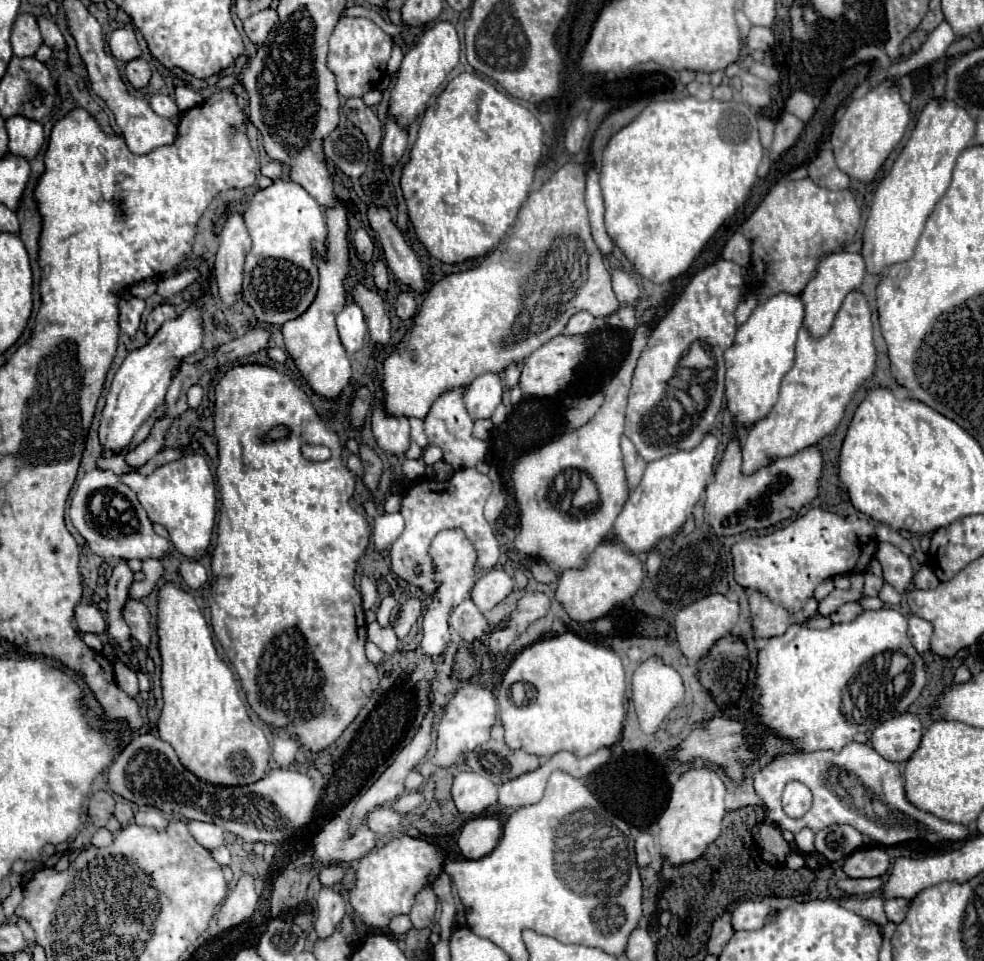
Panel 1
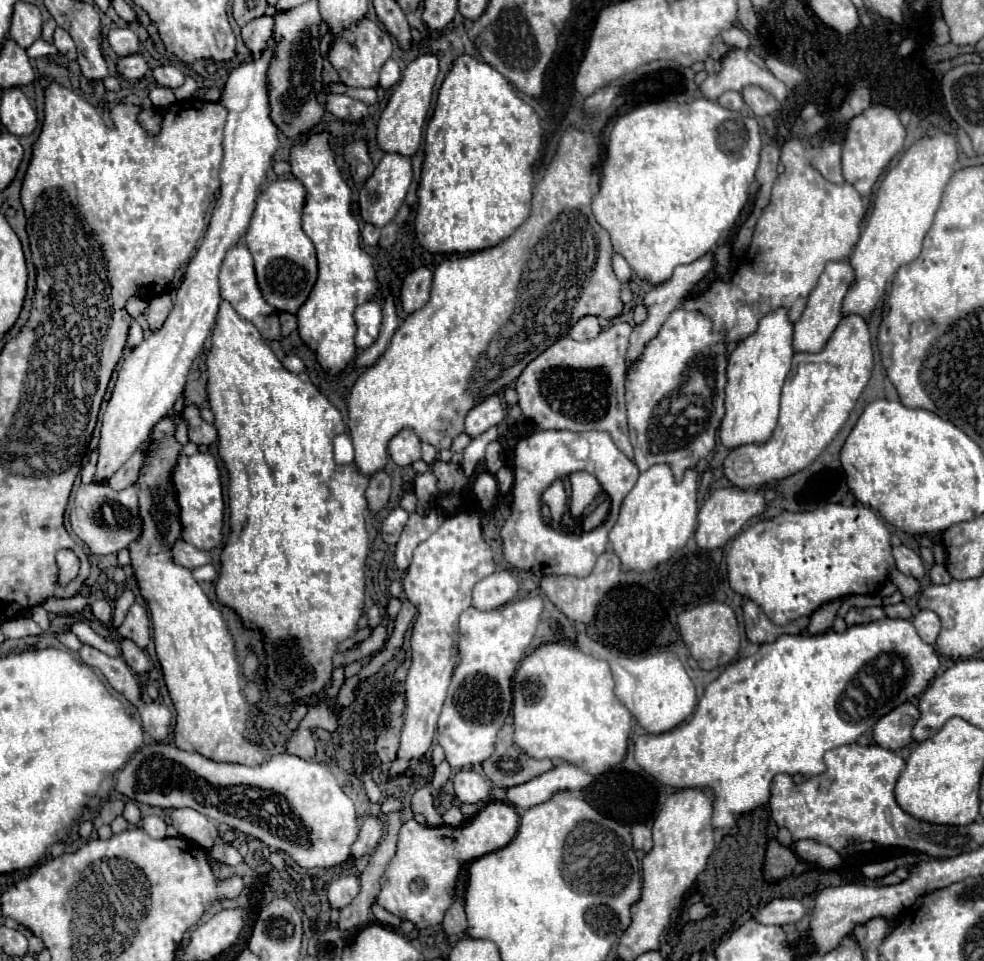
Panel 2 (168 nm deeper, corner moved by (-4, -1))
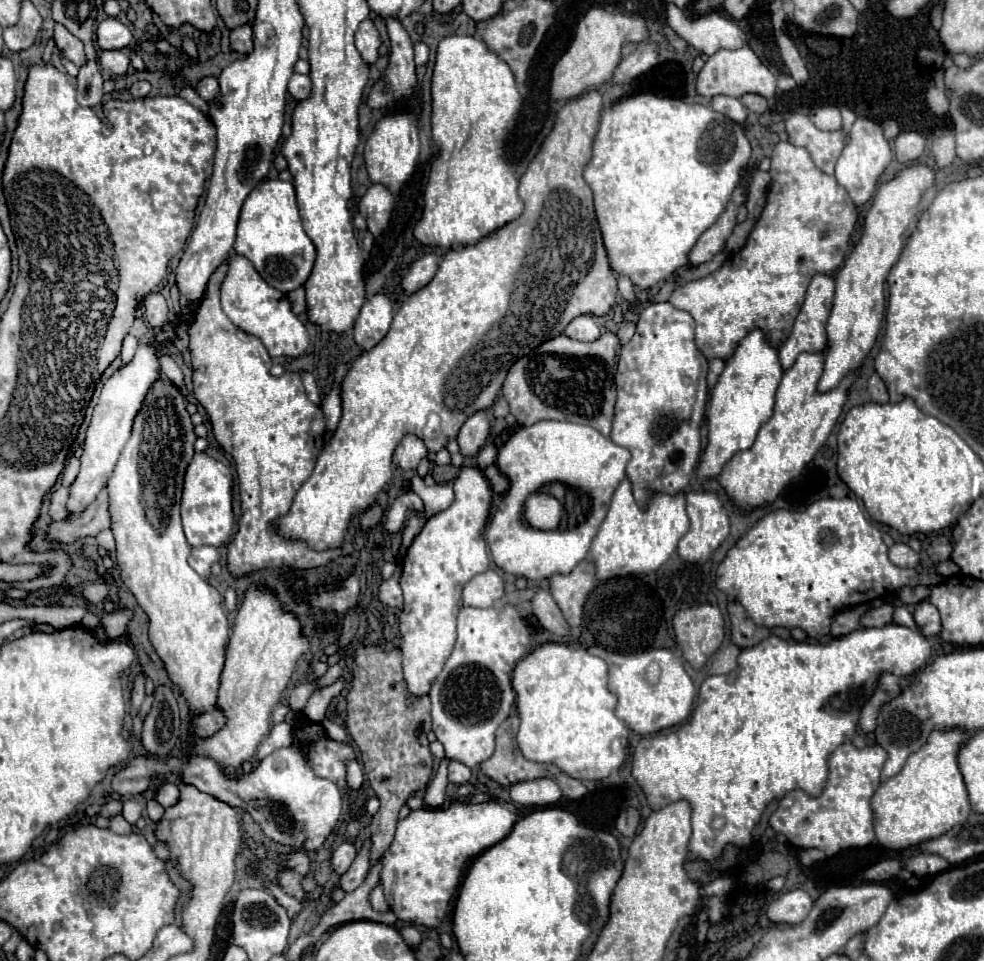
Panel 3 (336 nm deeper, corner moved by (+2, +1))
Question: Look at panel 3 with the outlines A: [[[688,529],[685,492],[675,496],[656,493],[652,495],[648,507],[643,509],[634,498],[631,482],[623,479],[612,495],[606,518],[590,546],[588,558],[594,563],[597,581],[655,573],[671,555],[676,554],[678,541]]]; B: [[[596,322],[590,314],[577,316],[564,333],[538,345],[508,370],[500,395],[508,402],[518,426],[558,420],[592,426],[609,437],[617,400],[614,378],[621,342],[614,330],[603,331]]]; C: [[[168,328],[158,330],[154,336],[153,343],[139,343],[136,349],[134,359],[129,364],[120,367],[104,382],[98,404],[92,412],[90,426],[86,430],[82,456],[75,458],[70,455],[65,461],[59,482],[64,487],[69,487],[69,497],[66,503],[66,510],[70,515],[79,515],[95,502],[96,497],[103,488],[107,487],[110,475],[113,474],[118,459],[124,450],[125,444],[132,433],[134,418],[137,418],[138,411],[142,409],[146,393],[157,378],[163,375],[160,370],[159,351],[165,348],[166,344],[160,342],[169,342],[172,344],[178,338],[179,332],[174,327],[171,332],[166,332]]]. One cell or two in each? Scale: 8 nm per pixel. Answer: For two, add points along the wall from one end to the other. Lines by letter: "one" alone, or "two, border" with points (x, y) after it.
A: one
B: two, border (602, 330), (593, 341), (580, 341), (563, 334)
C: two, border (79, 459), (77, 474), (69, 487)

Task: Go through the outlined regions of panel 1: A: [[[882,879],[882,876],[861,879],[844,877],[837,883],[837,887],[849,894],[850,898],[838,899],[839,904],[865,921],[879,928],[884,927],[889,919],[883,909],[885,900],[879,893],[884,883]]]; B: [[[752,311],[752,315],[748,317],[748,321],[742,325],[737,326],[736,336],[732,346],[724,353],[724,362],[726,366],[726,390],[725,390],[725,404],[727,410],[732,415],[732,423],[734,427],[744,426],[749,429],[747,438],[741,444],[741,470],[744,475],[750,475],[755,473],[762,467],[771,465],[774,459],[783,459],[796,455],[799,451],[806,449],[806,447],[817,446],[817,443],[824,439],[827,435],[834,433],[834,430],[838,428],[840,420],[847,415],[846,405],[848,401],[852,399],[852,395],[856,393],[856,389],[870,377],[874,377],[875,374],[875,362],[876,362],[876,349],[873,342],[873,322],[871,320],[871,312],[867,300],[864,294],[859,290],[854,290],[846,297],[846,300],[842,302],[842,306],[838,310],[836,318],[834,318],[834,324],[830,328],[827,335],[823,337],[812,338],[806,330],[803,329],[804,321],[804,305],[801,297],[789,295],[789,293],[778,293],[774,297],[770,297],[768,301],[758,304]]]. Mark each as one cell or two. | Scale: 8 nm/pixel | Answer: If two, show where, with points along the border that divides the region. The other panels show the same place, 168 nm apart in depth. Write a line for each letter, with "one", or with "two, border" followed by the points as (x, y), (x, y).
A: two, border (879, 893), (868, 896), (850, 896)
B: two, border (802, 327), (795, 338), (793, 362), (781, 378), (776, 401), (765, 416), (748, 428)

